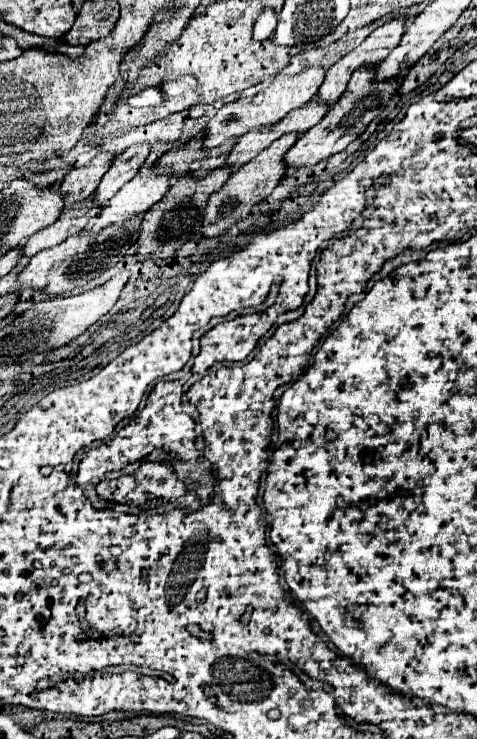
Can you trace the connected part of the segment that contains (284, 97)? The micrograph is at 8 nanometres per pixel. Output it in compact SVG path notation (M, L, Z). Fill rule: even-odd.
M310 67L306 69L302 75L286 79L286 81L276 81L272 83L268 89L260 91L258 95L254 95L252 99L238 99L234 103L226 103L218 109L218 113L206 123L204 131L202 131L202 147L206 147L206 151L222 145L224 141L238 141L244 133L248 131L256 131L260 127L268 127L272 123L276 123L278 119L284 119L290 111L306 105L318 91L318 87L324 81L324 69L316 69Z

